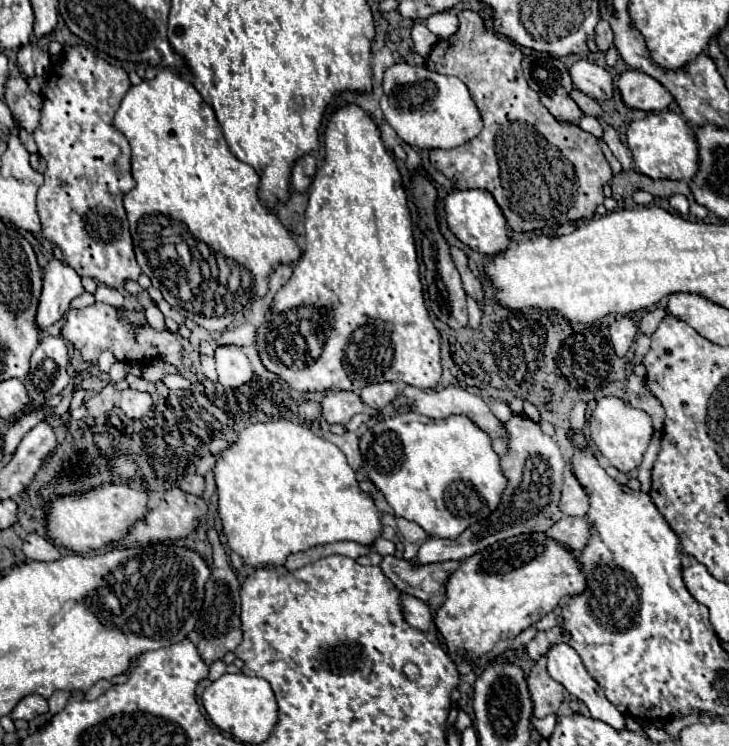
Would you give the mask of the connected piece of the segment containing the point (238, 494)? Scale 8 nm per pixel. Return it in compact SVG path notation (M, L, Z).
M287 419L253 423L237 439L215 455L215 485L219 495L219 517L229 547L237 551L247 565L283 565L289 553L305 551L315 545L335 541L355 541L369 545L381 535L379 511L373 499L359 491L355 471L347 465L345 455L329 441L317 437L307 425Z

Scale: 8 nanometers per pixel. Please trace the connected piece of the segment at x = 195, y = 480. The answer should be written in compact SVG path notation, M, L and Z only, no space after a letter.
M187 475L187 477L181 481L181 485L179 485L181 491L193 493L193 495L201 495L203 487L205 487L205 481L203 481L203 477L199 477L199 475Z

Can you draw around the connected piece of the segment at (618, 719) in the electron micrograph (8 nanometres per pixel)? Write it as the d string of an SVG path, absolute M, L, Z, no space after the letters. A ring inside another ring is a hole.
M559 643L551 647L547 657L549 675L555 681L559 681L571 695L581 699L587 705L593 719L599 719L611 725L613 729L625 727L625 717L607 701L597 681L585 671L575 649L571 649L567 643Z

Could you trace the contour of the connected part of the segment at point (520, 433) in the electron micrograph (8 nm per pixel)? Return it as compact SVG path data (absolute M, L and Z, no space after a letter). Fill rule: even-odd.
M527 415L513 417L511 421L507 421L505 427L509 433L509 451L499 459L501 459L501 469L507 477L507 487L501 495L499 507L487 519L481 519L473 523L469 529L465 529L457 539L431 537L429 541L425 541L419 549L417 563L427 565L427 563L449 561L449 559L463 561L497 541L521 533L543 533L563 517L557 507L561 497L563 471L565 471L565 459L561 457L559 447Z

